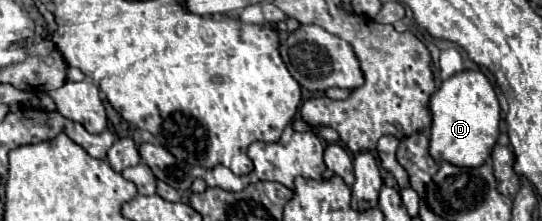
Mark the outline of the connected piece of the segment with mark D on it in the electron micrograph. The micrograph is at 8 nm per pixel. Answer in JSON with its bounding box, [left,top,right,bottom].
[428,70,500,168]

